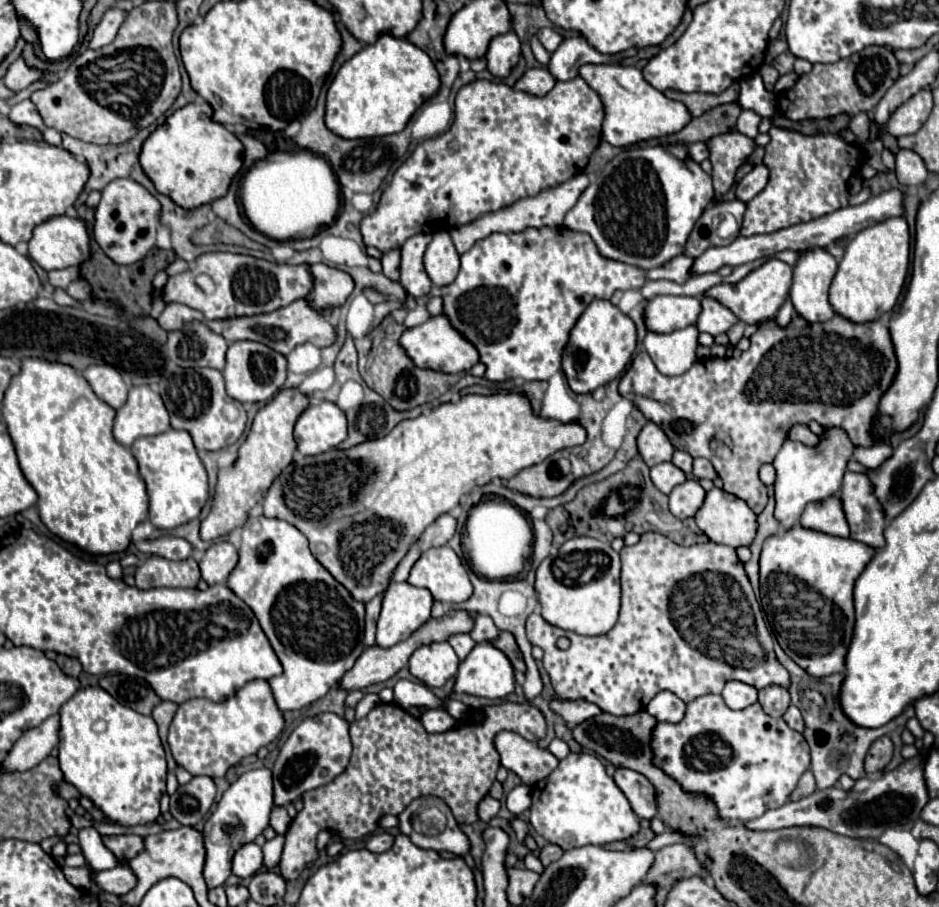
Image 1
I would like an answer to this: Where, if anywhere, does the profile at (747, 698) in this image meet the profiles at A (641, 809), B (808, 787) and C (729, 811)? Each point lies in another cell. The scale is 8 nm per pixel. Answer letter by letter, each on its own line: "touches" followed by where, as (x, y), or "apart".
A: apart
B: apart
C: touches (736, 709)

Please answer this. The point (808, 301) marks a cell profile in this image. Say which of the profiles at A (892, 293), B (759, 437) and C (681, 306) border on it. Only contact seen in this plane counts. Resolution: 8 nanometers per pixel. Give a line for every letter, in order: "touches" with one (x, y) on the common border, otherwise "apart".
A: touches (829, 289)
B: touches (816, 322)
C: apart

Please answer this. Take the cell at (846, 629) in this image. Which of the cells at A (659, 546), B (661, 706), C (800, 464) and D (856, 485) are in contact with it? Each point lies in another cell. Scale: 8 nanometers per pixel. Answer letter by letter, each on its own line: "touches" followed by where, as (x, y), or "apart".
A: touches (761, 610)
B: apart
C: touches (791, 525)
D: touches (863, 543)

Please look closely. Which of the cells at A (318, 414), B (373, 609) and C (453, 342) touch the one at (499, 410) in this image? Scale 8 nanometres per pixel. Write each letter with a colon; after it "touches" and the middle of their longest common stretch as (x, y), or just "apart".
A: touches (320, 453)
B: touches (374, 596)
C: apart

